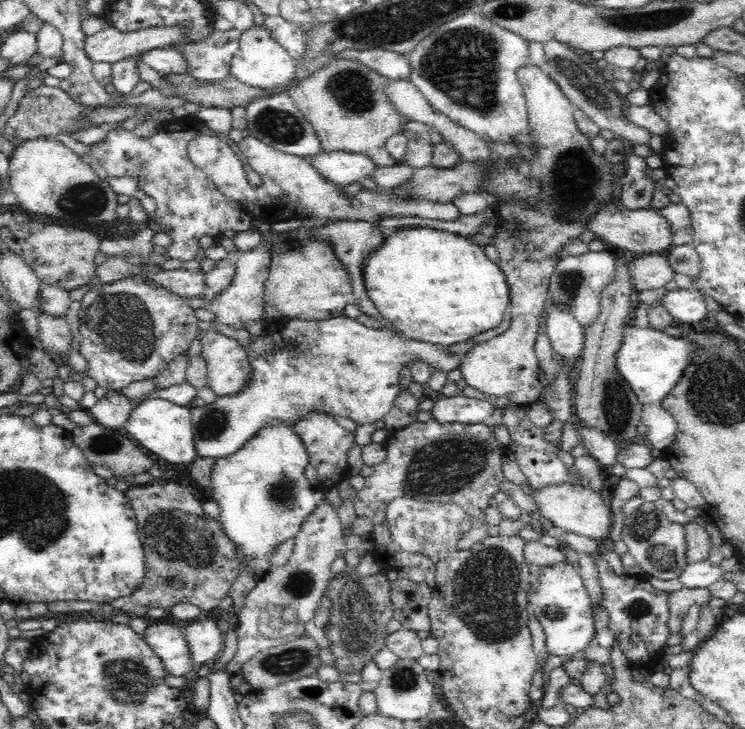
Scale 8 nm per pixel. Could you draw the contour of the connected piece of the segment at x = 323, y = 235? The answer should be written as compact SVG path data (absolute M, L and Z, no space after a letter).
M338 219L324 226L318 226L317 228L312 227L311 234L318 240L329 242L331 248L333 248L333 254L337 256L337 260L344 264L345 270L347 270L349 274L351 285L353 286L354 302L359 306L362 313L382 321L382 323L384 323L383 328L396 331L391 323L381 318L379 312L375 310L375 306L373 306L371 299L367 295L366 285L364 285L364 264L366 264L368 256L371 256L372 252L376 251L376 248L384 244L384 240L386 240L386 236L388 235L388 233L384 232L384 228L380 227L380 225L376 225L373 221Z

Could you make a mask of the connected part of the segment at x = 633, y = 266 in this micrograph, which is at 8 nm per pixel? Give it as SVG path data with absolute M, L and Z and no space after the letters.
M666 252L644 254L629 263L629 271L636 290L656 290L674 279Z

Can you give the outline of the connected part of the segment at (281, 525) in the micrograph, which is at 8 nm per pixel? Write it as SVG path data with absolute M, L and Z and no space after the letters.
M294 423L263 429L254 439L244 444L239 452L216 459L211 475L211 488L212 501L216 501L220 509L217 520L226 531L228 538L234 542L241 566L252 571L256 580L260 580L270 570L272 552L288 538L296 538L296 533L307 516L310 516L324 500L325 494L312 488L312 485L308 484L308 479L304 477L308 463L308 453L300 437L294 433Z

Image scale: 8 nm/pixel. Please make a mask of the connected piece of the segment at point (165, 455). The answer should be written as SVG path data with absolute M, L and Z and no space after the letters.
M148 399L132 410L123 428L150 455L164 459L170 464L191 465L194 458L198 456L195 450L195 433L191 426L191 414L188 407L172 404L168 400Z

